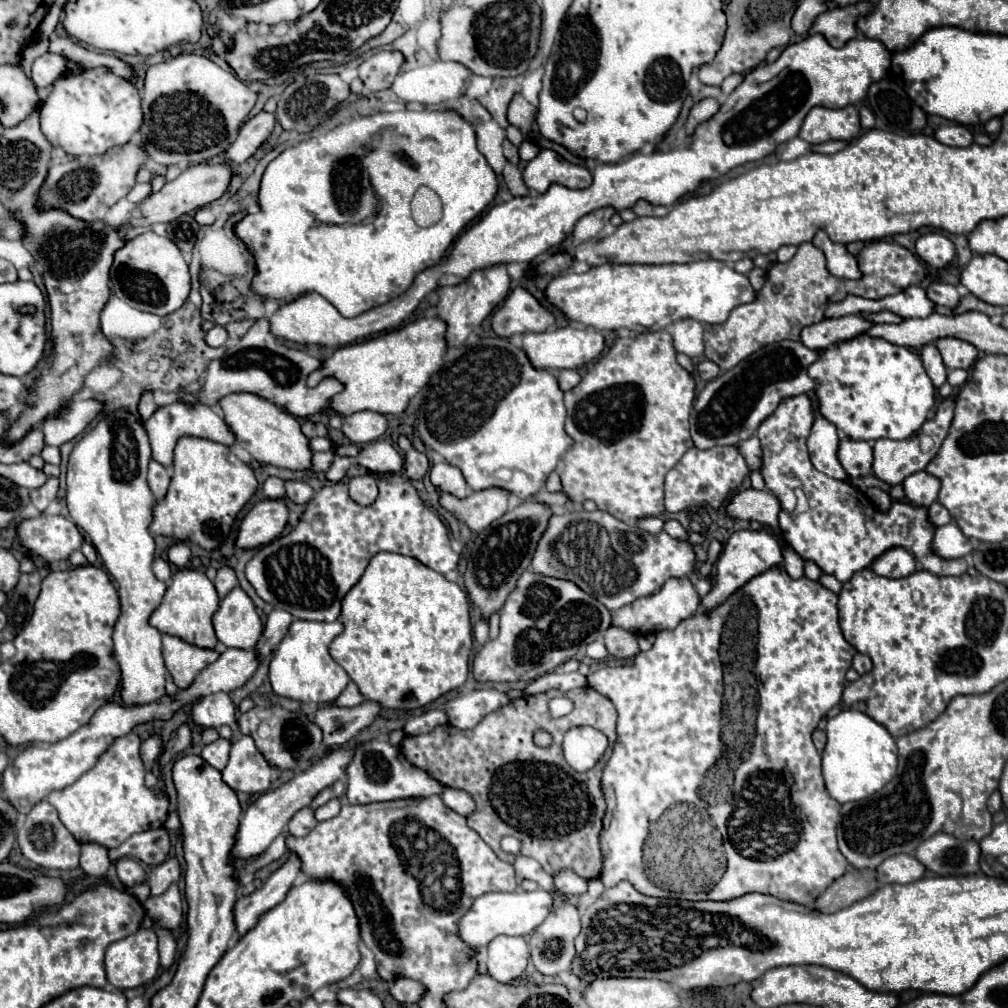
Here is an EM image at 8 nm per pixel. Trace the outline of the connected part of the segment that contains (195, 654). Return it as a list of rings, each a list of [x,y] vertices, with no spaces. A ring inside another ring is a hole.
[[[170,634],[162,636],[162,648],[166,668],[174,676],[178,688],[188,688],[188,684],[192,684],[192,680],[220,656],[218,650],[198,648]]]

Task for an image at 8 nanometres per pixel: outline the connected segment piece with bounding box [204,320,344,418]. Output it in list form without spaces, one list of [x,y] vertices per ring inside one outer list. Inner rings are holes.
[[[258,320],[238,342],[228,342],[222,358],[216,358],[208,364],[204,394],[210,404],[218,404],[222,396],[228,396],[232,392],[252,392],[274,402],[276,406],[280,406],[282,410],[290,412],[296,418],[306,418],[316,412],[322,412],[330,404],[332,396],[344,390],[342,382],[338,382],[332,376],[324,378],[316,388],[308,388],[306,378],[320,366],[322,366],[320,358],[312,358],[306,352],[300,352],[278,342],[270,334],[268,322]]]

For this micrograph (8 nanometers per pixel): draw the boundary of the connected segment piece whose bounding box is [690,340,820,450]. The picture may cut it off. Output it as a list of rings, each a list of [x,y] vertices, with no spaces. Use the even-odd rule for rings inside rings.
[[[782,340],[754,352],[736,368],[724,370],[716,380],[710,380],[698,394],[690,412],[692,442],[700,450],[714,446],[728,446],[748,440],[758,426],[774,414],[778,404],[786,398],[812,392],[816,382],[808,376],[808,366],[820,358],[818,350],[806,348],[802,342]]]

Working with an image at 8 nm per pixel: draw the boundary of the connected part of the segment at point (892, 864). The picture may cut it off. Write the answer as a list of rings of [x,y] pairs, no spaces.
[[[908,854],[908,856],[890,856],[888,860],[884,860],[884,864],[880,864],[880,868],[876,868],[876,872],[880,884],[892,882],[908,884],[922,878],[926,868],[912,854]]]

